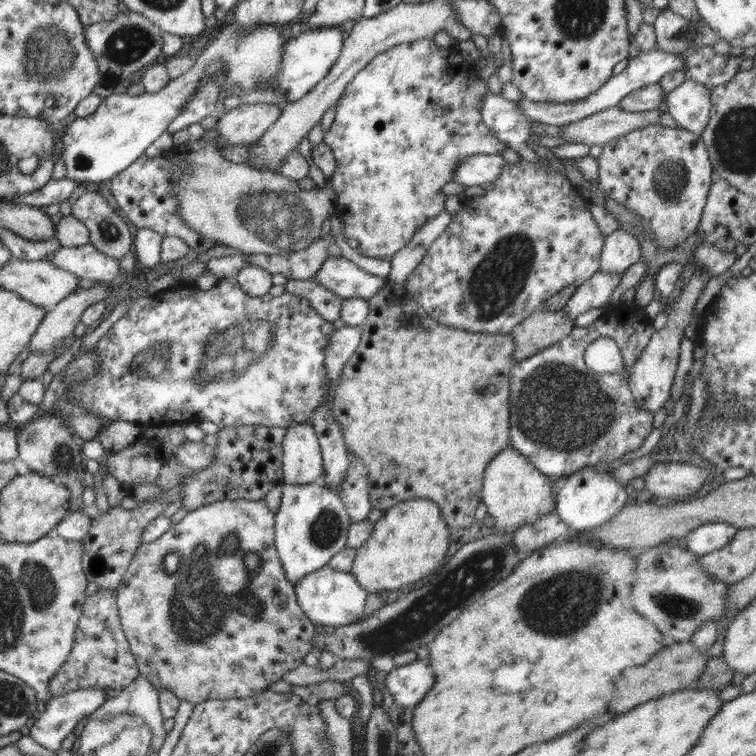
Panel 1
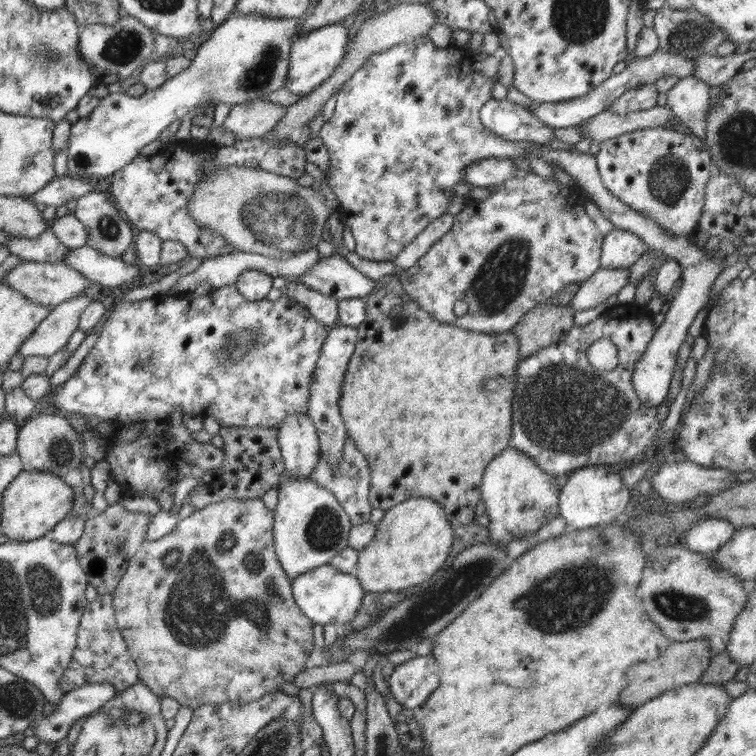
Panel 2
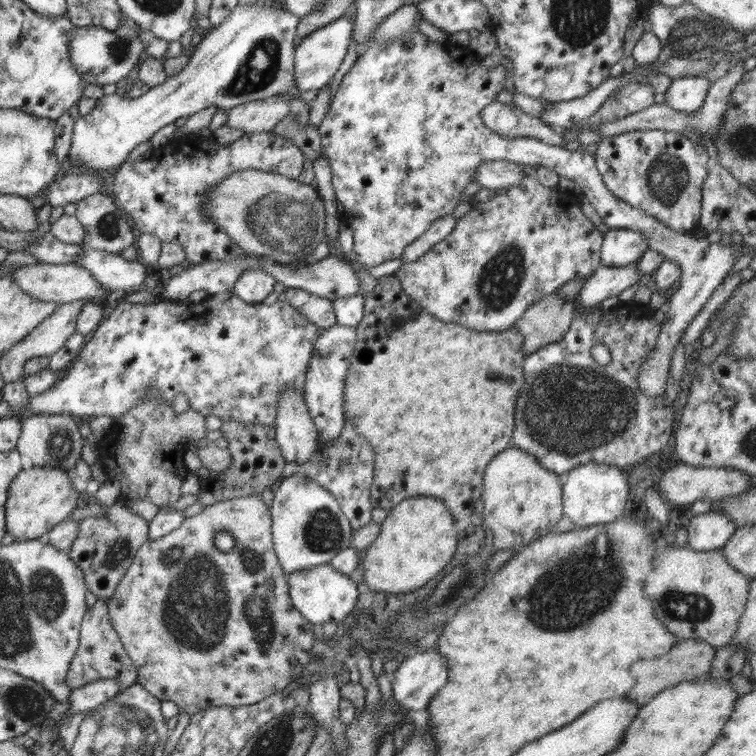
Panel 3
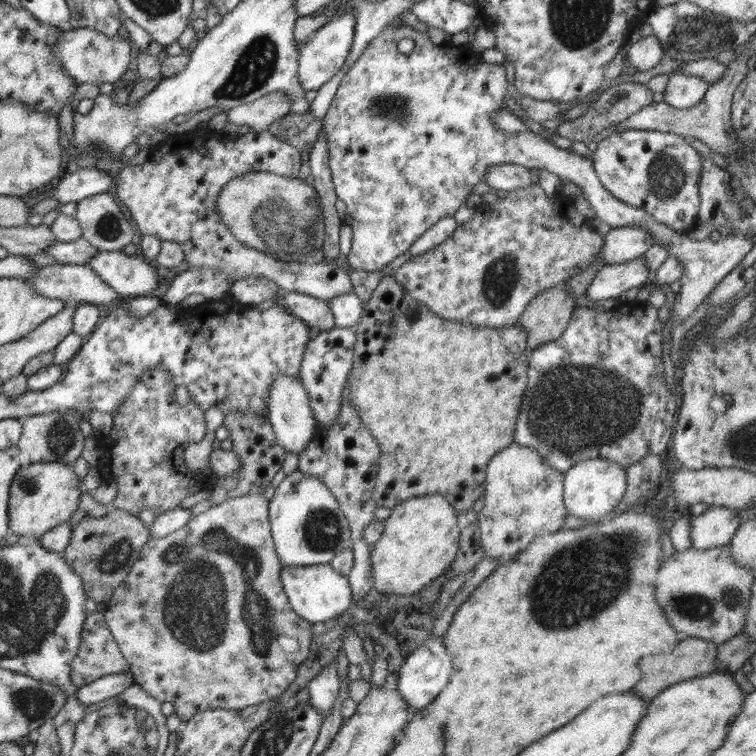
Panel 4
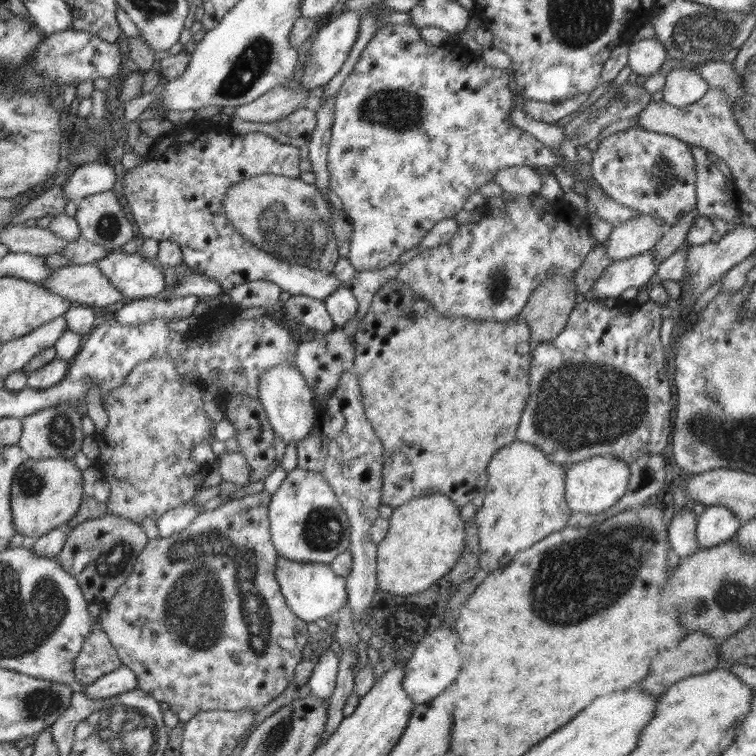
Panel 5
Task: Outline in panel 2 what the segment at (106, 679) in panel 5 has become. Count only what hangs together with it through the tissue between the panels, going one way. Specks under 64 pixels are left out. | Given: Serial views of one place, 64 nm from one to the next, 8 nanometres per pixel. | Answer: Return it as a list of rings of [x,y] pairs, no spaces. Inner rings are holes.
[[[86,683],[63,693],[57,707],[37,722],[34,736],[39,742],[60,743],[78,719],[96,712],[116,696],[115,688],[108,683]]]

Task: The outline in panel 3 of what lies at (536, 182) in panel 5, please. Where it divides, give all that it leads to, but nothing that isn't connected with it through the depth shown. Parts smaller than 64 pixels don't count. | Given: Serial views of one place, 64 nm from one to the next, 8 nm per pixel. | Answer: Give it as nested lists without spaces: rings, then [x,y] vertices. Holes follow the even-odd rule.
[[[510,161],[485,162],[476,169],[475,180],[488,190],[504,190],[521,184],[523,172],[520,166]]]

